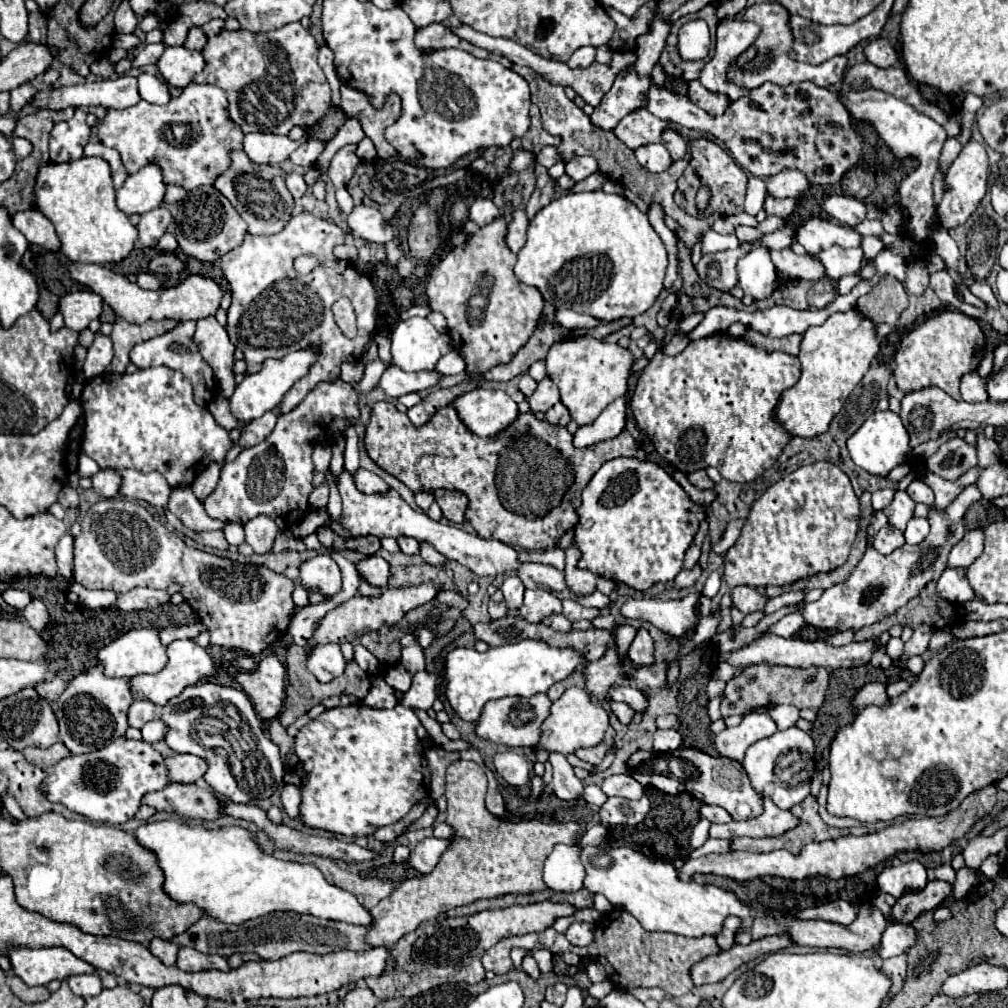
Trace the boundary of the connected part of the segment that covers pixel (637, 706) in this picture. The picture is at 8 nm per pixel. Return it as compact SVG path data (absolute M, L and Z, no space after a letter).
M632 687L614 689L614 693L610 693L610 697L614 701L622 701L622 703L630 705L634 711L640 711L640 713L644 713L648 709L648 699L644 697L644 693L638 689L632 689Z

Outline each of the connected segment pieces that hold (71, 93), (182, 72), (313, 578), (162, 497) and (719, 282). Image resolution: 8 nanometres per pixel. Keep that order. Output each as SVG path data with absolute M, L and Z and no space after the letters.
M120 75L116 79L102 79L84 85L70 85L42 91L34 97L36 107L46 109L64 109L64 107L88 107L102 105L112 109L126 109L140 101L138 81L132 75Z
M166 47L156 65L168 85L184 89L192 77L204 69L204 59L186 47Z
M316 555L300 565L300 585L306 591L318 589L324 595L336 595L342 589L342 575L336 561L328 555Z
M120 469L122 495L126 499L142 499L154 507L166 507L172 487L162 473L138 473L134 469Z
M740 245L734 251L718 251L718 253L704 255L698 263L698 269L696 269L698 277L706 285L728 293L730 289L734 289L738 285L736 261L740 257L744 257L750 249L752 249L752 245Z

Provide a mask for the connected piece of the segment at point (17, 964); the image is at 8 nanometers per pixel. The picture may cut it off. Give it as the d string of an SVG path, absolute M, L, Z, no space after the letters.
M14 947L8 949L6 955L12 963L14 973L26 985L48 985L54 979L62 981L70 975L98 973L96 967L78 959L64 947L42 947L42 949Z

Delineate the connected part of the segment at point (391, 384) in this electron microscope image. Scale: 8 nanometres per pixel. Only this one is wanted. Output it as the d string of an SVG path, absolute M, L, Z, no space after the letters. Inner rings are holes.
M390 365L390 369L384 371L382 379L380 379L380 387L386 391L386 395L390 397L400 397L406 393L418 393L424 389L430 389L434 385L438 385L438 381L442 379L442 373L432 369L432 371L420 371L418 373L406 373L402 369L398 369L396 365Z

